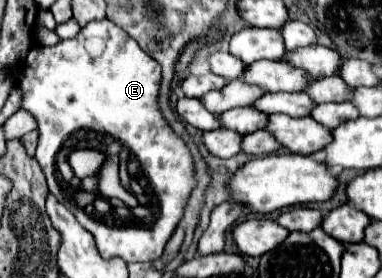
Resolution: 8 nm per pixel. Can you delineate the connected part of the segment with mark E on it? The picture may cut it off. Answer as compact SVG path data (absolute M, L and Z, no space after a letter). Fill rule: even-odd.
M111 20L101 22L89 22L79 30L75 38L59 40L55 46L35 46L27 56L27 68L25 78L19 82L19 88L23 92L21 110L27 110L33 114L37 122L39 142L35 158L41 164L49 192L61 198L61 202L73 210L75 218L81 222L85 230L89 230L95 236L97 248L103 258L119 256L125 262L153 262L161 256L167 240L171 238L175 226L179 224L183 216L185 202L195 186L195 172L193 172L193 158L185 142L173 134L169 124L163 120L159 106L157 106L157 90L161 82L161 66L119 26L113 26ZM101 134L109 134L111 138L119 140L123 144L123 176L127 174L131 178L131 192L137 196L139 204L151 210L149 222L129 220L125 214L117 214L115 208L111 208L107 214L99 214L93 206L95 194L85 192L79 186L79 180L63 180L59 168L57 168L57 154L65 144L85 144L81 140L101 140Z

